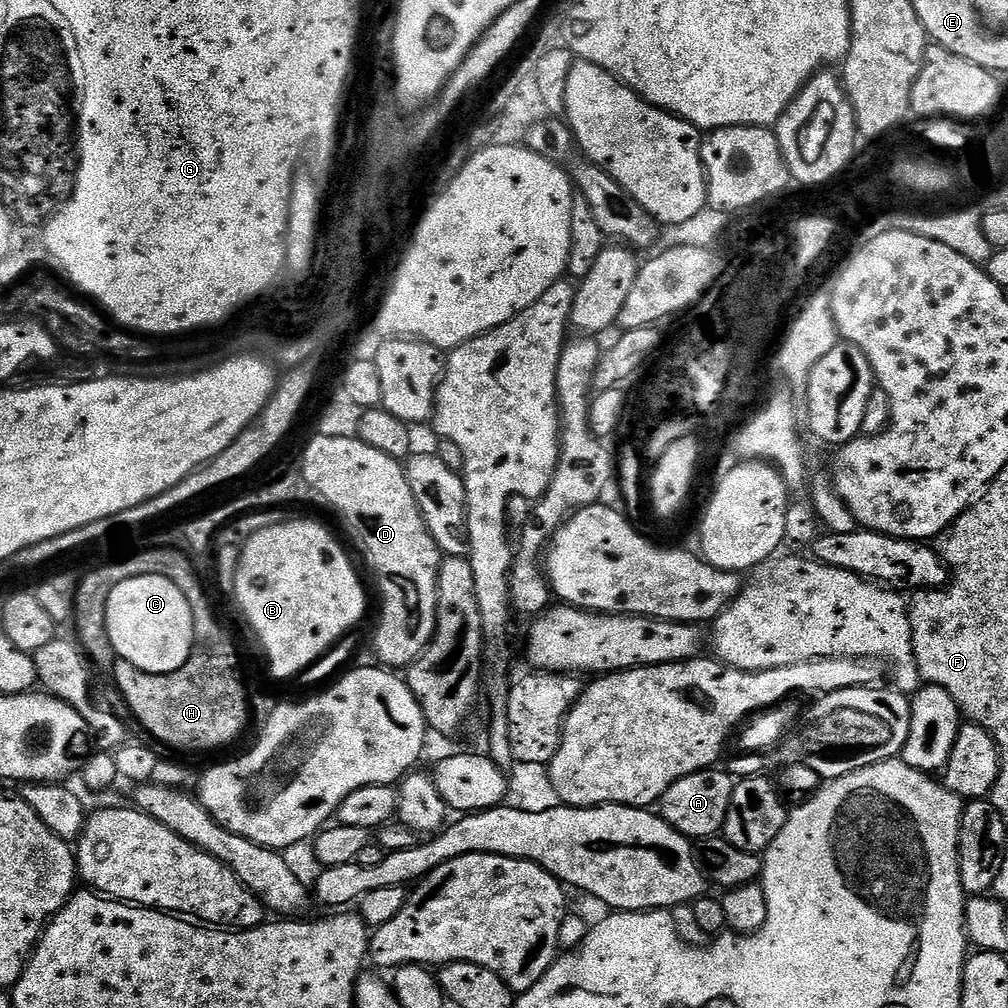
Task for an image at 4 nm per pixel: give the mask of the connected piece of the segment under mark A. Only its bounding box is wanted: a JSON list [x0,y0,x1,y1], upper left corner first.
[658,766,737,841]

